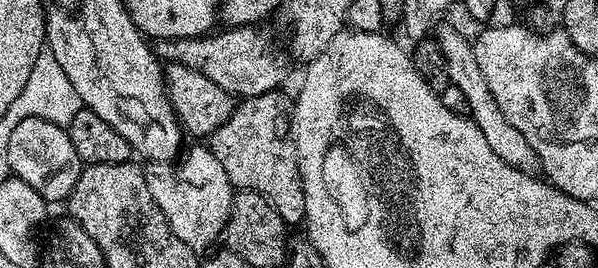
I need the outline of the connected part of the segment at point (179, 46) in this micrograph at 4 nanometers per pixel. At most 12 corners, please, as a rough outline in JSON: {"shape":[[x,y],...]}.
{"shape":[[261,27],[161,39],[237,99],[280,90],[290,58]]}

